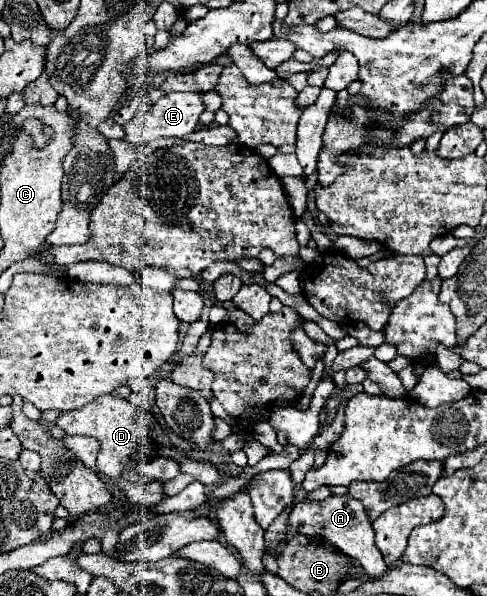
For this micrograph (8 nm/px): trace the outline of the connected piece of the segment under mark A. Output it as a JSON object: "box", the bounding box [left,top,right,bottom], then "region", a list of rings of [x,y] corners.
{"box":[288,496,388,578],"region":[[[330,496],[324,502],[302,500],[302,502],[298,502],[292,508],[288,522],[300,534],[322,536],[322,538],[330,540],[338,550],[342,550],[344,554],[356,558],[370,578],[378,578],[378,576],[382,576],[388,570],[388,566],[386,566],[380,550],[374,546],[374,530],[372,530],[372,524],[370,524],[368,516],[366,516],[366,510],[354,498],[348,498],[348,496]]]}

